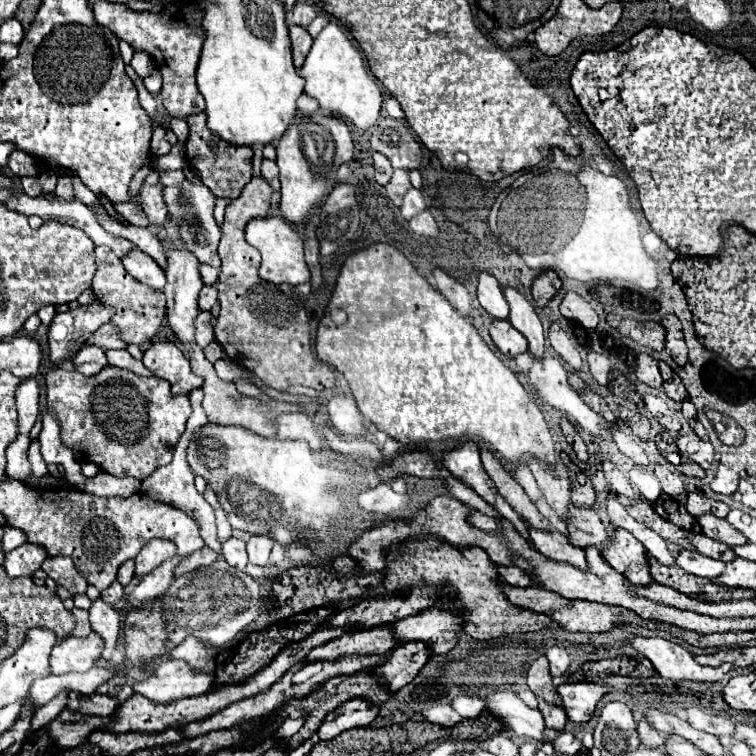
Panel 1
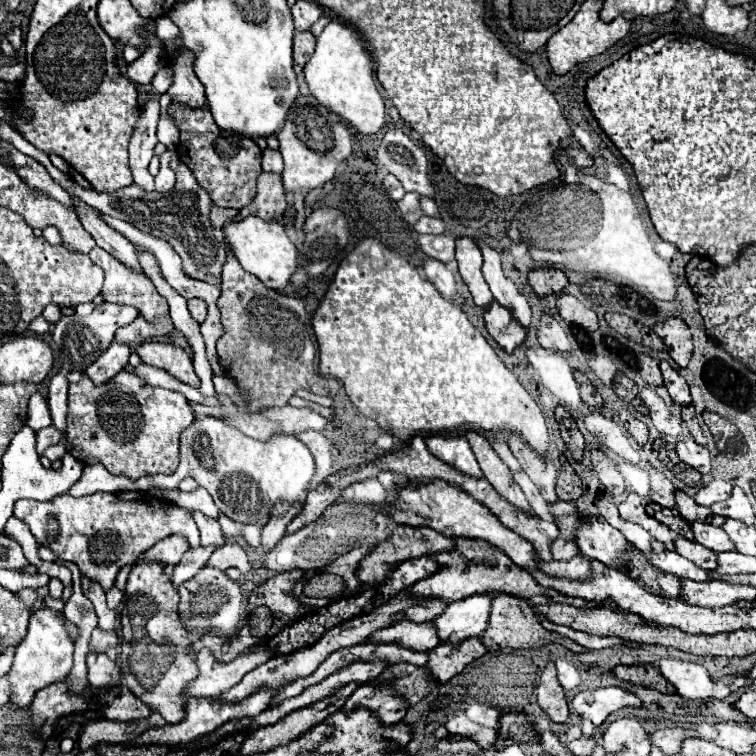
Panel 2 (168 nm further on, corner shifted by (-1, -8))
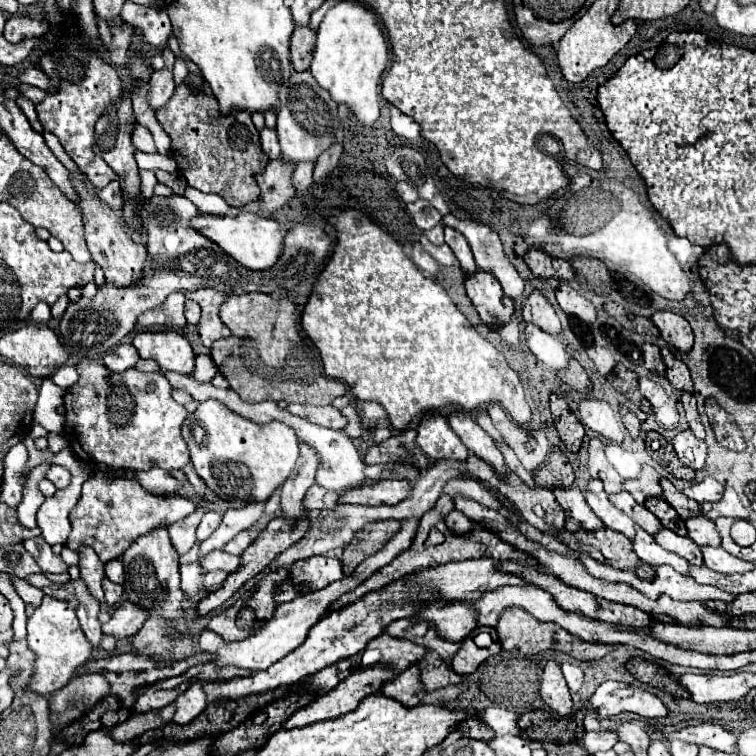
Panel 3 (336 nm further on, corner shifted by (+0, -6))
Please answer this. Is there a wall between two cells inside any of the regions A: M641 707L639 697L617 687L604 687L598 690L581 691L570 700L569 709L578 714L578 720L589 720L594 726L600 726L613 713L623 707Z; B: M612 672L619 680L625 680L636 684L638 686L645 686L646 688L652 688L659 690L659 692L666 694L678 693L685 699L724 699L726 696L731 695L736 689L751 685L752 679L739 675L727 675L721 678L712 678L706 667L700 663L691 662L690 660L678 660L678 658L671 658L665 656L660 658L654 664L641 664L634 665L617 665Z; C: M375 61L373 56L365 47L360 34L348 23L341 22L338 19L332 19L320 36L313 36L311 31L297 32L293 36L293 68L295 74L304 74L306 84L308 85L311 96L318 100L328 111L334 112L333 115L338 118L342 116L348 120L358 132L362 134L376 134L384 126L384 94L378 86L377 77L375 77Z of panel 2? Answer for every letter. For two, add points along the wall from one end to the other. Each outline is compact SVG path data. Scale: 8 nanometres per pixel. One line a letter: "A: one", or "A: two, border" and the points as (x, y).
A: one
B: two, border (653, 664), (659, 673), (673, 685), (676, 692)
C: two, border (317, 37), (314, 49), (302, 68), (303, 71)

